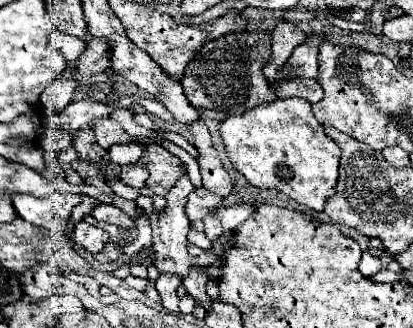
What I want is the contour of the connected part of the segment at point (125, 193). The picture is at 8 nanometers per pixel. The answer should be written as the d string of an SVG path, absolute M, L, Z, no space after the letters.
M121 180L107 181L112 191L123 199L137 199L141 195L141 189L124 184Z

